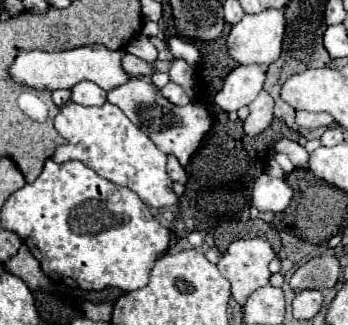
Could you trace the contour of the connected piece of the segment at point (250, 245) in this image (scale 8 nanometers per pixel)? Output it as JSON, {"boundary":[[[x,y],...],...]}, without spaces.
{"boundary":[[[261,238],[235,240],[219,258],[219,272],[231,282],[231,294],[239,306],[245,306],[251,292],[269,284],[269,262],[277,258],[275,250]]]}

